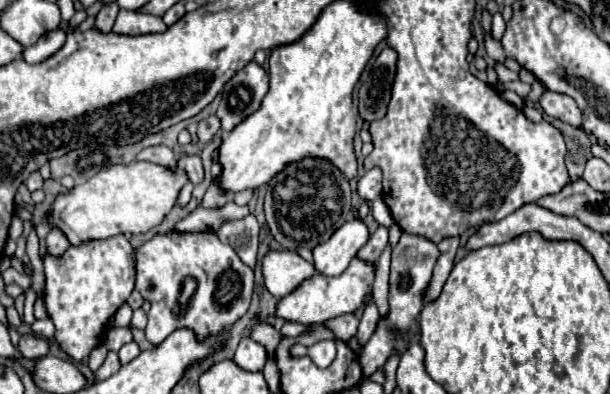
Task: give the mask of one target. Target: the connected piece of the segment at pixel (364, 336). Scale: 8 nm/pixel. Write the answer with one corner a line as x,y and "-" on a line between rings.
369,300
365,310
363,310
363,316
361,316
361,322
359,322
359,332
357,332
357,340
359,340
359,348
363,348
363,344
367,344
367,340
373,336
377,324
379,324
379,312
377,312
377,306

